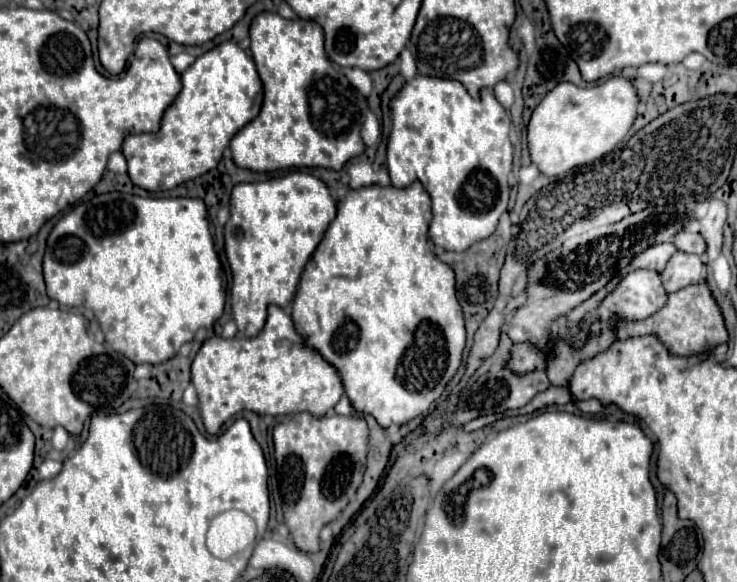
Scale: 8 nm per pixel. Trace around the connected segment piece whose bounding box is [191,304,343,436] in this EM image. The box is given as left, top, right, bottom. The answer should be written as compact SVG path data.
M269 306L269 316L265 322L265 328L255 338L209 338L197 352L193 366L191 366L191 382L199 396L199 408L201 418L205 424L207 434L215 436L219 434L221 426L233 418L235 414L249 410L255 414L297 414L297 412L309 412L315 418L323 418L343 396L343 384L337 374L337 370L327 364L315 350L307 348L299 334L295 332L293 320L289 312L285 312L279 306Z

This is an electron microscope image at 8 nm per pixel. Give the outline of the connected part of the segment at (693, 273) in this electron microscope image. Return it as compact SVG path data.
M675 252L667 262L667 268L661 272L661 280L667 292L677 292L689 284L705 282L701 258L697 254Z

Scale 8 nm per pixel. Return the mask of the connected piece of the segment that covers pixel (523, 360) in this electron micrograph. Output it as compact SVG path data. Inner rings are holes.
M527 342L515 344L513 346L513 358L507 364L507 368L511 368L517 374L525 374L525 372L531 372L535 368L545 368L545 358L539 352L535 352L531 348L531 344L527 344Z

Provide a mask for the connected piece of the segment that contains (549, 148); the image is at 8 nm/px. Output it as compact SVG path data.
M621 76L589 88L561 82L561 86L555 86L541 100L529 120L527 140L533 164L541 170L541 174L559 179L581 166L591 166L625 138L637 118L637 106L637 90Z

